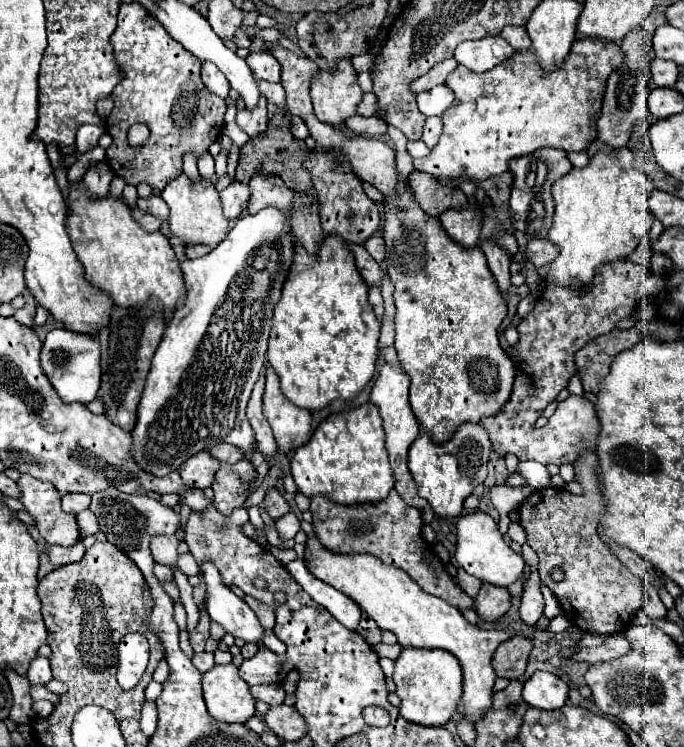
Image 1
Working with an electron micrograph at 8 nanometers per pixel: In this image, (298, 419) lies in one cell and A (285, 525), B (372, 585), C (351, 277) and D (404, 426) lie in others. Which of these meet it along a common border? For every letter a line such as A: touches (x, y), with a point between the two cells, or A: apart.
A: apart
B: apart
C: touches (283, 392)
D: apart

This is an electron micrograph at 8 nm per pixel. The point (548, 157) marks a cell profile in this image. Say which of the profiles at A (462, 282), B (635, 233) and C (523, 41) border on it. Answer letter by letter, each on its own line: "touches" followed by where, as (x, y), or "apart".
A: apart
B: touches (554, 200)
C: apart

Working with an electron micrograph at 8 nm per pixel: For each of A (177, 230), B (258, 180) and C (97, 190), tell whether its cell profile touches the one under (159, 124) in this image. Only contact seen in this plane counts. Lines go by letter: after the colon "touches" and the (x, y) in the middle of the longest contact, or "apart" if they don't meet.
A: touches (171, 179)
B: apart
C: touches (110, 166)

